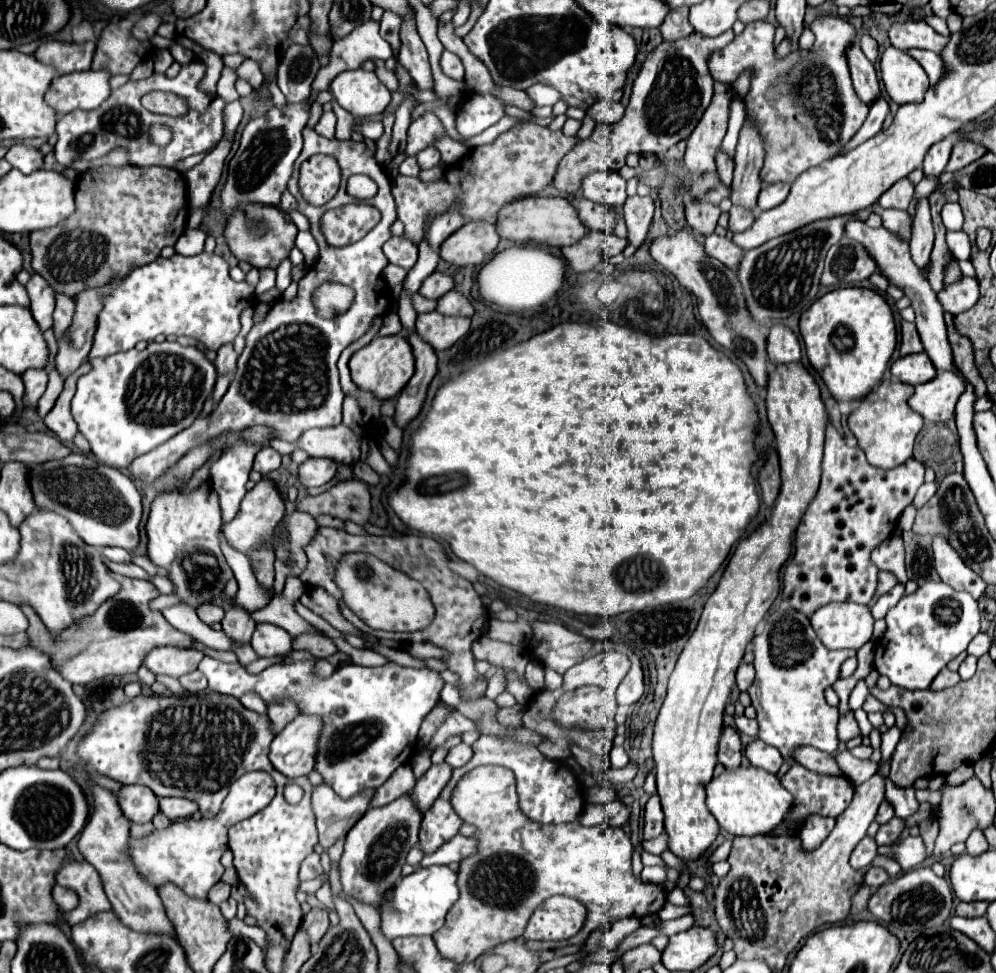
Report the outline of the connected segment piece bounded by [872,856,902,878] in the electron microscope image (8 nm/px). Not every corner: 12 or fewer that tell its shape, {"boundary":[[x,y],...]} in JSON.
{"boundary":[[876,856],[872,866],[880,866],[890,878],[902,872],[900,864],[886,856]]}

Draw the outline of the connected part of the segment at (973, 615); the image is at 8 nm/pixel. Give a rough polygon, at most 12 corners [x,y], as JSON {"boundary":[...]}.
{"boundary":[[926,582],[886,614],[874,668],[924,690],[980,632],[978,602]]}

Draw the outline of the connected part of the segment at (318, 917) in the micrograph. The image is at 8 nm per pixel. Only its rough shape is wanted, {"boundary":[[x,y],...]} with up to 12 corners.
{"boundary":[[312,908],[302,920],[312,948],[330,928],[328,912]]}

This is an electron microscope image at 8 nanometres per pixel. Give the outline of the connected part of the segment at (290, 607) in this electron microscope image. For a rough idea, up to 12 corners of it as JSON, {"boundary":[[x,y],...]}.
{"boundary":[[296,576],[286,578],[282,594],[268,608],[251,614],[270,622],[290,636],[316,632],[294,609],[304,594]]}

